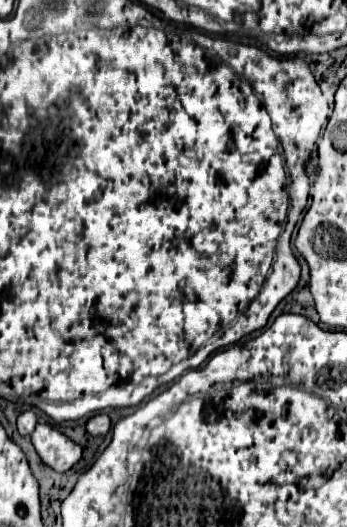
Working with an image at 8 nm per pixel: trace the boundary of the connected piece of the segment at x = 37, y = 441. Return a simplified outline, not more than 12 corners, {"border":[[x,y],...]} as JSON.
{"border":[[48,424],[36,426],[32,444],[60,474],[82,458],[82,448]]}

